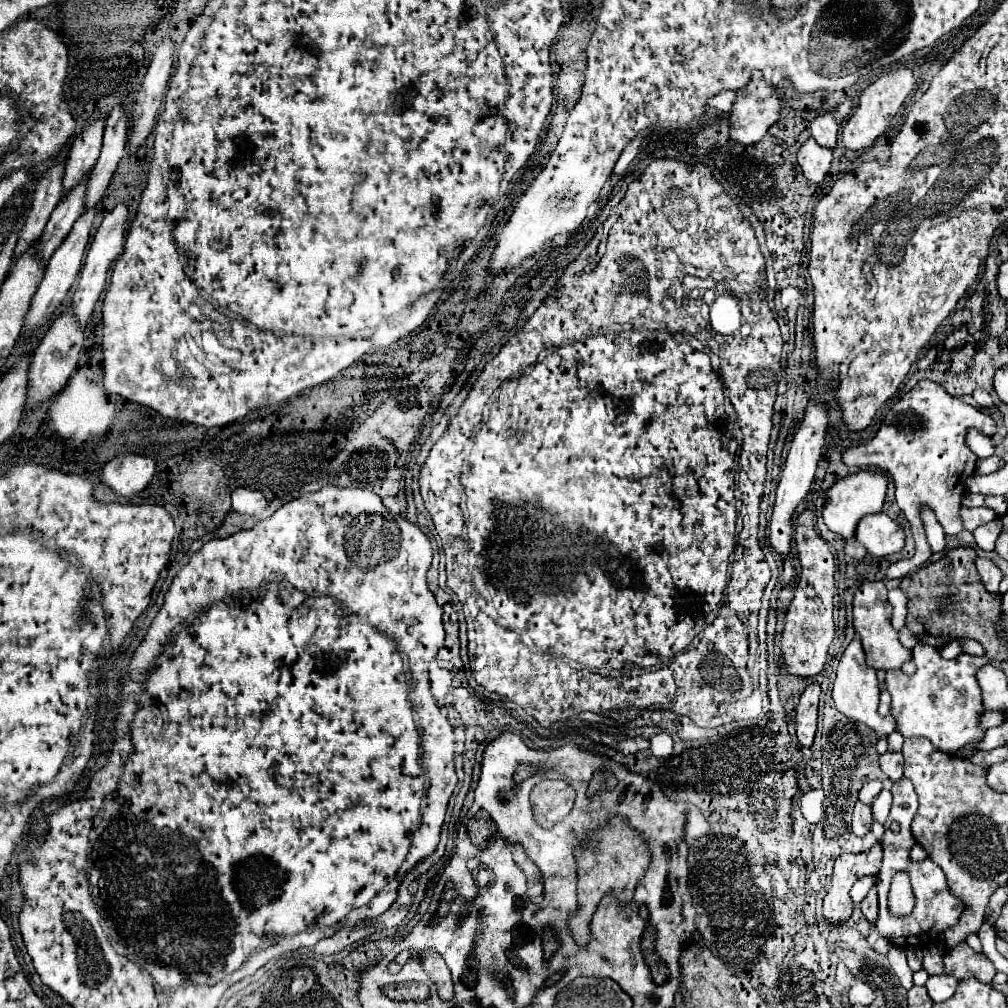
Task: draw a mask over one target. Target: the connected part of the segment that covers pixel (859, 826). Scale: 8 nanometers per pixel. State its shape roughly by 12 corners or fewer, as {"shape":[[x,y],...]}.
{"shape":[[863,802],[853,810],[853,832],[865,836],[873,824],[871,808]]}

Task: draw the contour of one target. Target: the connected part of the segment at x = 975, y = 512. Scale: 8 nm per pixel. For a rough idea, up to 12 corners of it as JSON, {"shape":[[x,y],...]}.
{"shape":[[961,508],[963,528],[973,532],[977,526],[995,518],[989,508]]}

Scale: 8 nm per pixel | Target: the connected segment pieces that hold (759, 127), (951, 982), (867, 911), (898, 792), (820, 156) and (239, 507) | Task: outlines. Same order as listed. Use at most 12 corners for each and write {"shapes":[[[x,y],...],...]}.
{"shapes":[[[763,74],[737,90],[731,140],[759,142],[781,116]],[[929,976],[925,986],[933,1002],[945,1002],[959,984],[957,978]],[[869,890],[861,912],[869,922],[877,920],[877,890]],[[903,778],[895,782],[889,818],[913,818],[917,794]],[[809,138],[797,152],[803,176],[819,184],[829,174],[831,150]],[[251,488],[231,492],[235,512],[257,516],[265,496]]]}

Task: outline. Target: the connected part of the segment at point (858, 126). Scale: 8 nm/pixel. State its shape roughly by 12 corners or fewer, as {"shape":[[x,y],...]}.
{"shape":[[893,70],[861,96],[841,132],[847,150],[869,148],[915,84]]}

